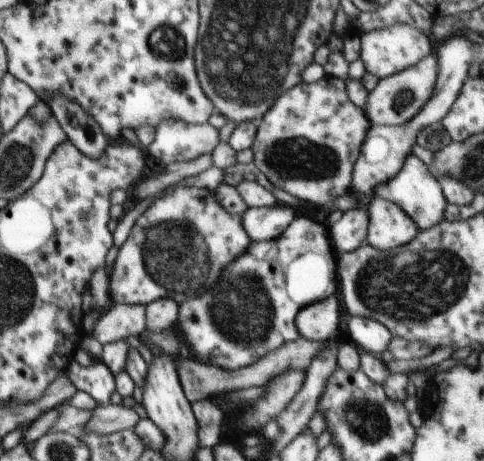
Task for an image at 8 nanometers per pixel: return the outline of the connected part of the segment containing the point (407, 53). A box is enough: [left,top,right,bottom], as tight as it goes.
[360,23,432,79]

